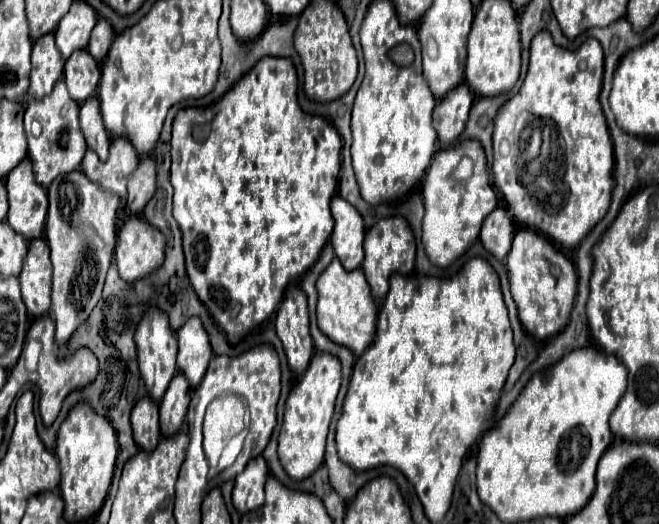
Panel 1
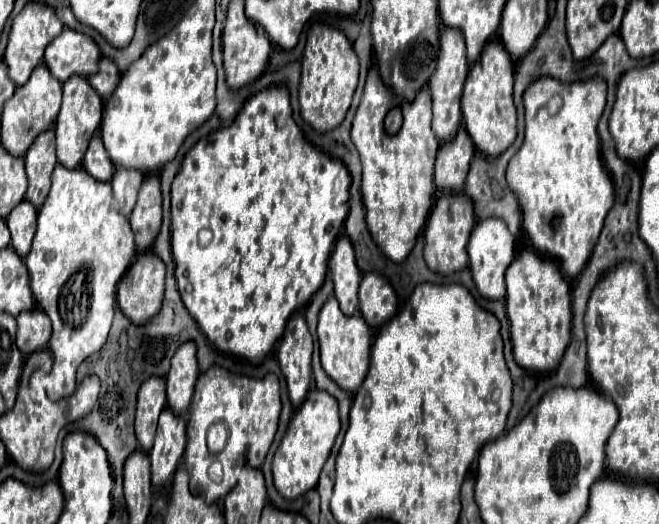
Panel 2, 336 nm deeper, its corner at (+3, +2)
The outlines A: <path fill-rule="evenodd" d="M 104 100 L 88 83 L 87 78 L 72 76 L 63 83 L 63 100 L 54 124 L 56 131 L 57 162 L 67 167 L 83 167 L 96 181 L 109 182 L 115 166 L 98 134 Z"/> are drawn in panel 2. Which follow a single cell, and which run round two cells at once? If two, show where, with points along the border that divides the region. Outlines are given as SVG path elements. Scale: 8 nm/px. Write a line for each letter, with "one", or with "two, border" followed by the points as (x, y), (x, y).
A: two, border (97, 133), (88, 140), (83, 150), (81, 166)

